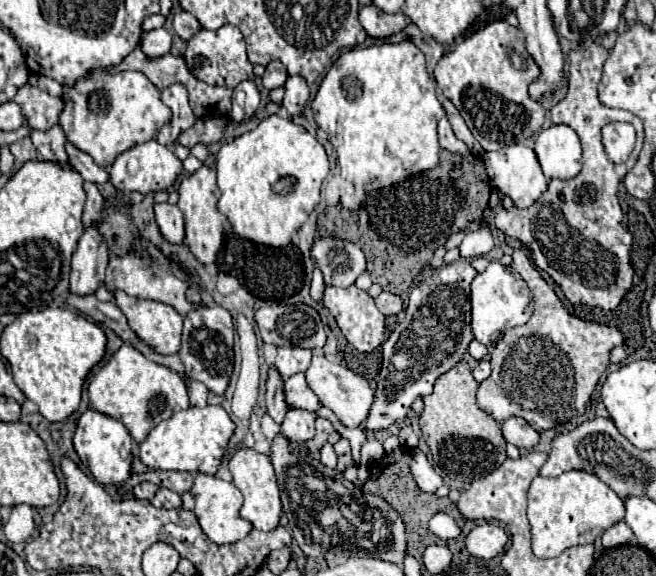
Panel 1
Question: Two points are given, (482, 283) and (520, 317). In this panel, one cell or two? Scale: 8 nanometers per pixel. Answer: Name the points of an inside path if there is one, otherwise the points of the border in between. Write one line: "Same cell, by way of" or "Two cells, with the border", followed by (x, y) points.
Same cell, by way of (499, 304)

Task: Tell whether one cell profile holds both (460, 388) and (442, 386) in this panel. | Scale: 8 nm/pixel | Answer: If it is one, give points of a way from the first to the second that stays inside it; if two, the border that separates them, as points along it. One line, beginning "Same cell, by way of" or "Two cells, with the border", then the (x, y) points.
Same cell, by way of (451, 386)

